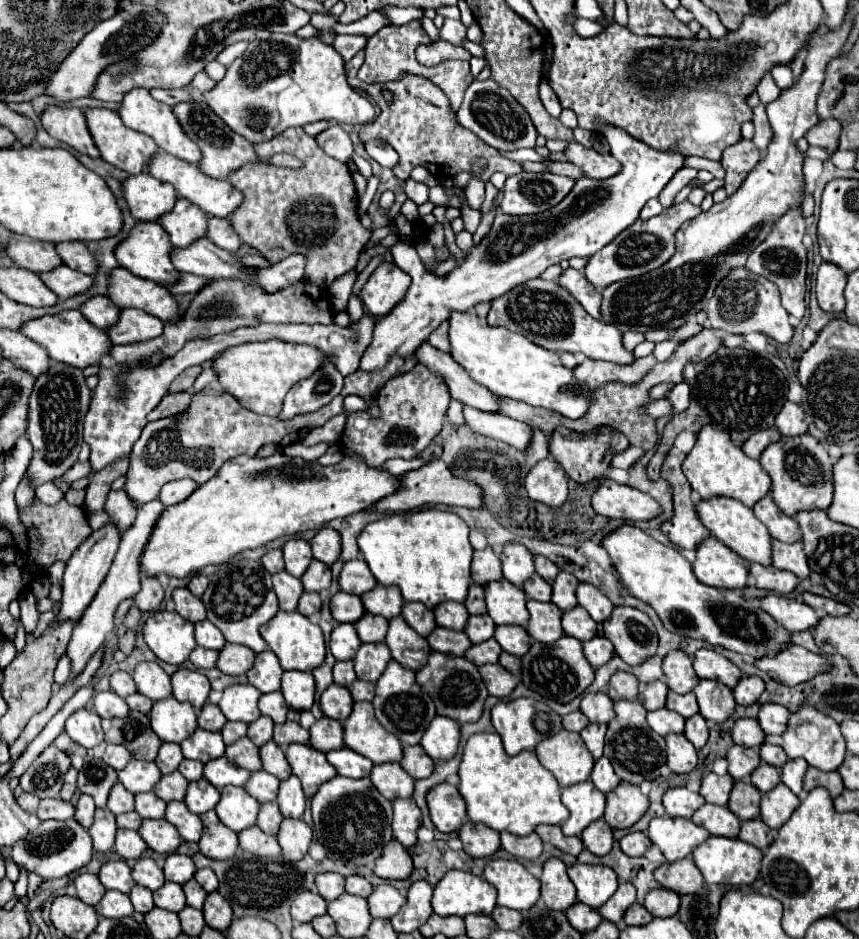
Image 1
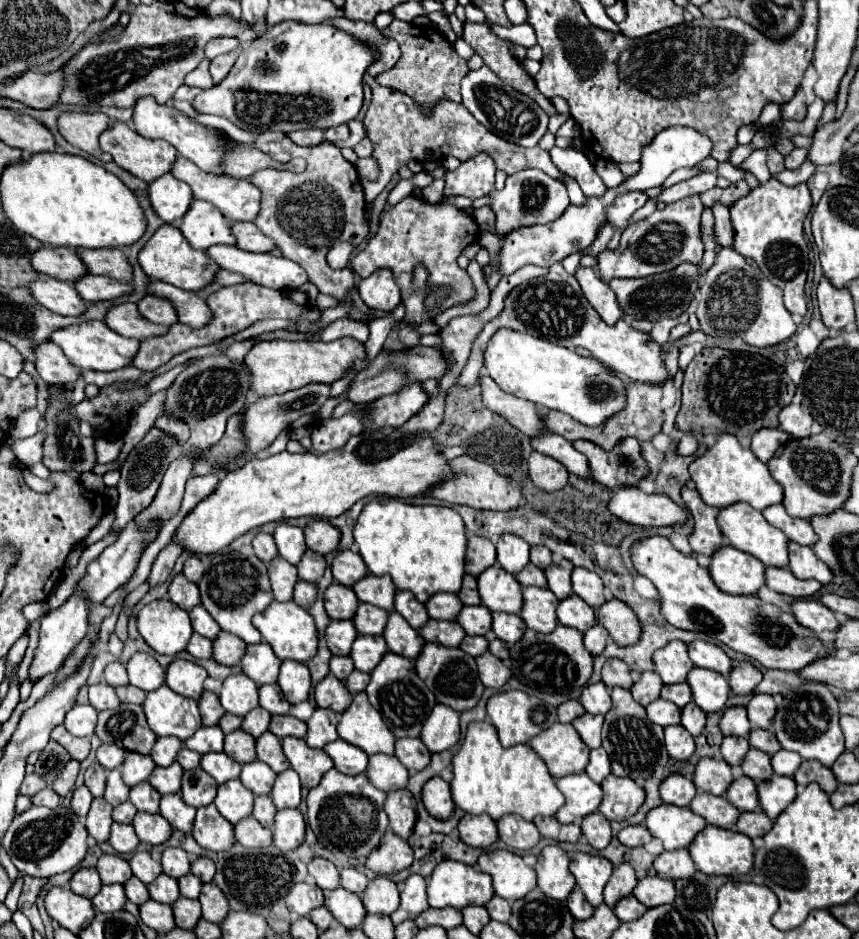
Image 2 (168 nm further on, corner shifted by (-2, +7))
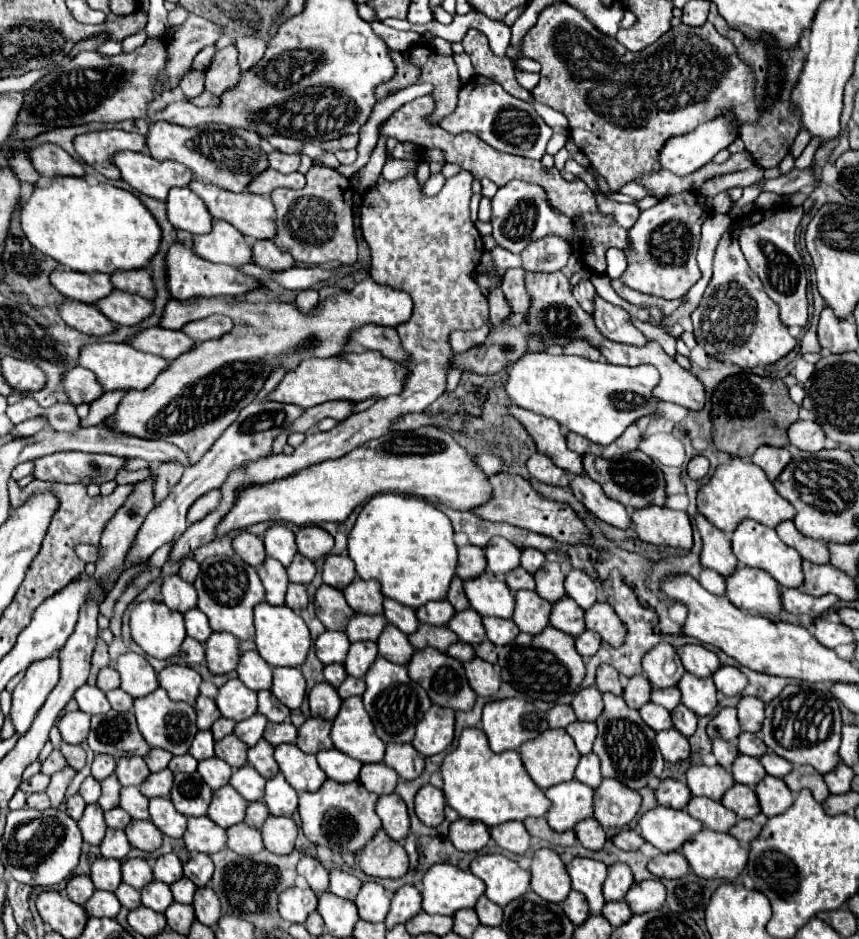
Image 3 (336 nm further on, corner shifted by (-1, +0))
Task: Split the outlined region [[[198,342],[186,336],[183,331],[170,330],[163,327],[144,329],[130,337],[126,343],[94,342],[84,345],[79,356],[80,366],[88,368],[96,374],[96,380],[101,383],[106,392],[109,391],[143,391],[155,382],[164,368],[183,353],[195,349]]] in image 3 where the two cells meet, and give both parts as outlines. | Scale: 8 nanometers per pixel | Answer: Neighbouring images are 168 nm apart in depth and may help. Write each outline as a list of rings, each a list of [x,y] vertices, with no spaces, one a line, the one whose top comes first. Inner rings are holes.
[[[163,327],[144,329],[139,335],[130,337],[126,343],[141,352],[159,356],[167,361],[179,358],[198,345],[197,341],[186,336],[181,329],[170,330]]]
[[[94,342],[84,345],[79,356],[80,366],[88,368],[96,374],[96,380],[101,383],[106,392],[109,391],[143,391],[155,382],[164,368],[170,365],[159,356],[141,352],[127,343]]]

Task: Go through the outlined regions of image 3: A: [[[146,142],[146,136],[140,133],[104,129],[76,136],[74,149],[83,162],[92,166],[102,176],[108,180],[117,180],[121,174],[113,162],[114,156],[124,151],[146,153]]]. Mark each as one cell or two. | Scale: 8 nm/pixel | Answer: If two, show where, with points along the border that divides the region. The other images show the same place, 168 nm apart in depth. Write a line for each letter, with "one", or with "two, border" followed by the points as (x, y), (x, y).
A: one

